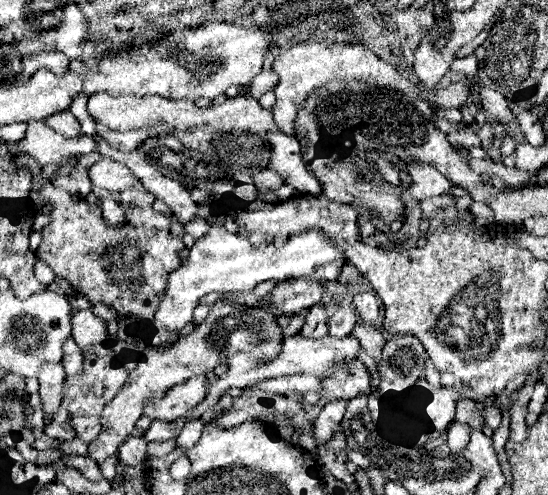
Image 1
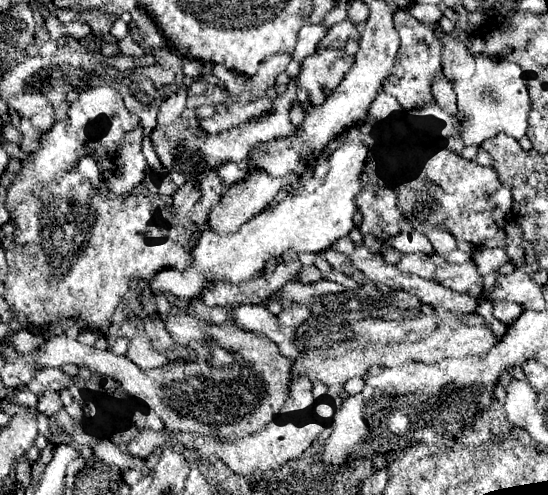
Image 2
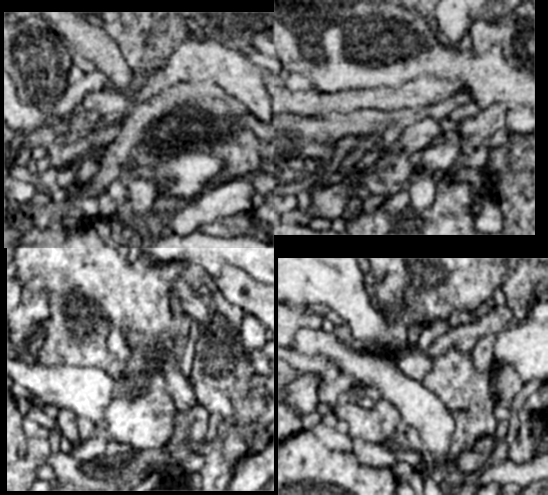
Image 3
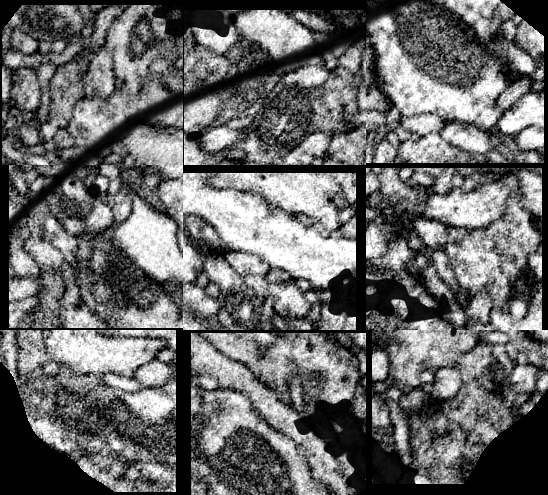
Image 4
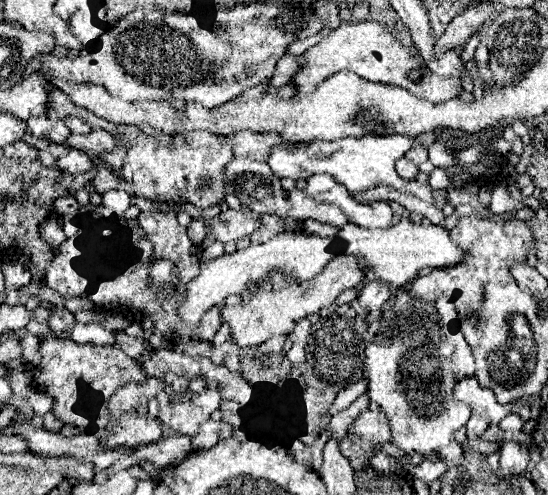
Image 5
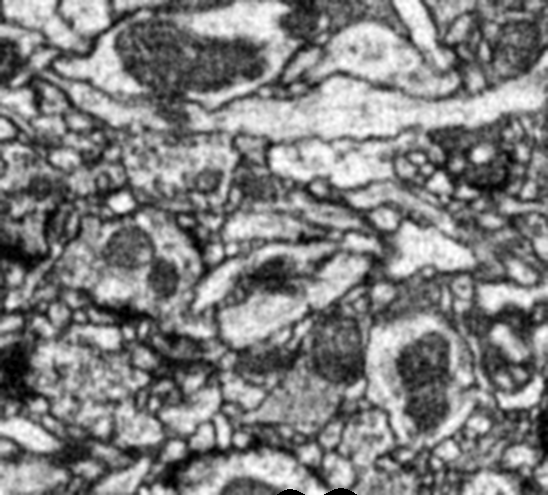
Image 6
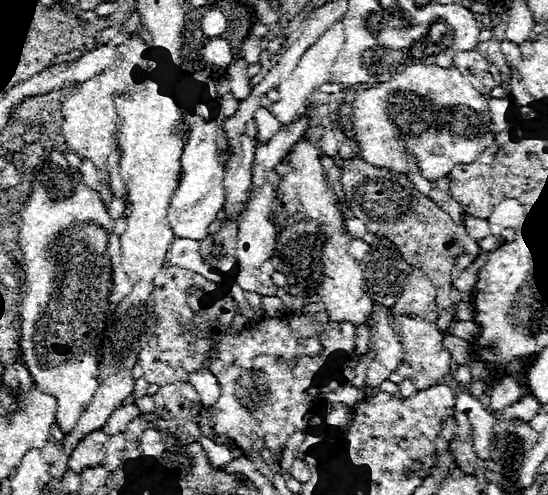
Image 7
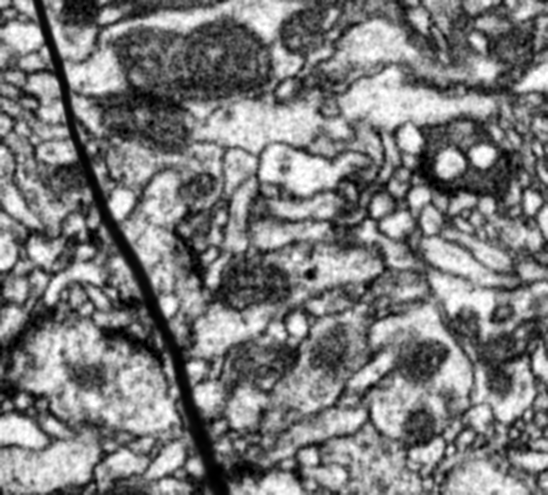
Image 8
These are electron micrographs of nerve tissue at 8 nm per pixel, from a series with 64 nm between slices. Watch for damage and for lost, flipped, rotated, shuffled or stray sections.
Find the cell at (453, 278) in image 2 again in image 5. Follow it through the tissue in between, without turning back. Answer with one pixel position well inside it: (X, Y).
(77, 162)

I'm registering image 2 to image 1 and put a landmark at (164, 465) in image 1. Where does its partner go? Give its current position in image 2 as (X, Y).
(322, 9)

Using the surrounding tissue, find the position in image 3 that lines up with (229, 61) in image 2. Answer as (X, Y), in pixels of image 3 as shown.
(283, 449)

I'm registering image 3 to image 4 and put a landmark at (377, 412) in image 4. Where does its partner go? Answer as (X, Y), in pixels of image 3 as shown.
(448, 154)

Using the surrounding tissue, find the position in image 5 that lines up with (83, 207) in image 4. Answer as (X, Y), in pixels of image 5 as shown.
(439, 148)

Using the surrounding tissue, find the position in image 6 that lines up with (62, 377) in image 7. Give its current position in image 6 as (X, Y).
(114, 58)

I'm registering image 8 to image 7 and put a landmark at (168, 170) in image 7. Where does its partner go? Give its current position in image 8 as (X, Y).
(326, 134)

